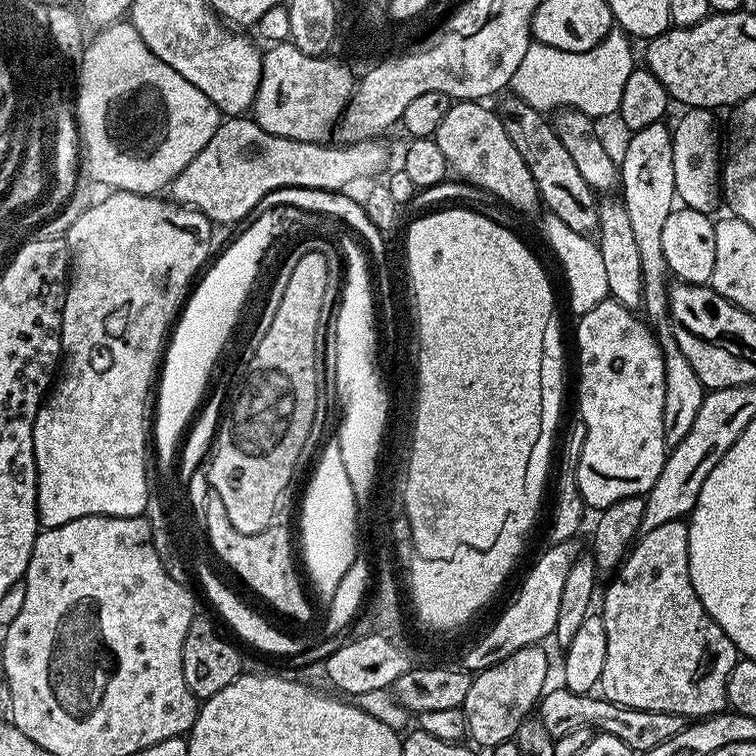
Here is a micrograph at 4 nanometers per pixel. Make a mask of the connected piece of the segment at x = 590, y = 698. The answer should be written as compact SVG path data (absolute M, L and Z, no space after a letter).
M563 686L549 687L541 696L538 719L542 722L542 726L546 726L546 734L550 734L555 741L574 734L580 728L587 728L614 734L614 738L626 742L626 746L630 746L634 754L643 754L646 750L654 750L654 746L662 746L662 742L670 742L674 734L678 734L686 727L685 717L678 714L666 714L662 710L627 708L605 700L603 695L572 692Z

